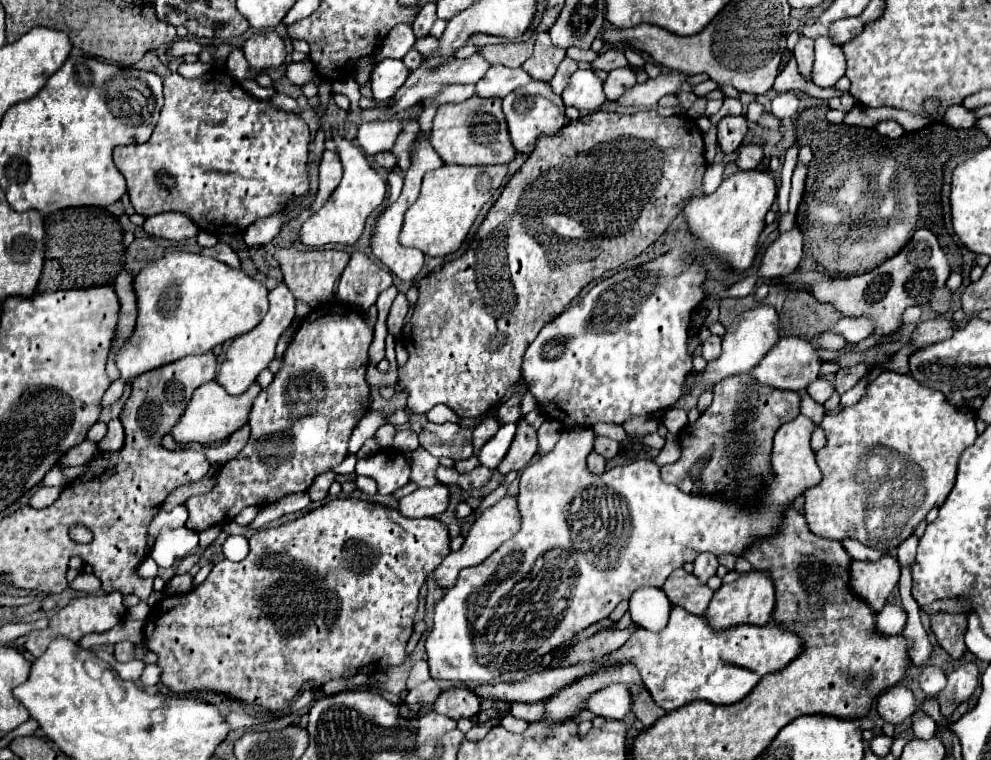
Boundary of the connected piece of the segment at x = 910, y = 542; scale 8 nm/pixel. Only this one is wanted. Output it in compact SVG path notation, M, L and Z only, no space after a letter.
M916 536L906 538L906 540L898 546L898 562L900 562L900 566L910 568L910 566L914 564L914 558L916 558L916 546L918 546L918 538L916 538Z

